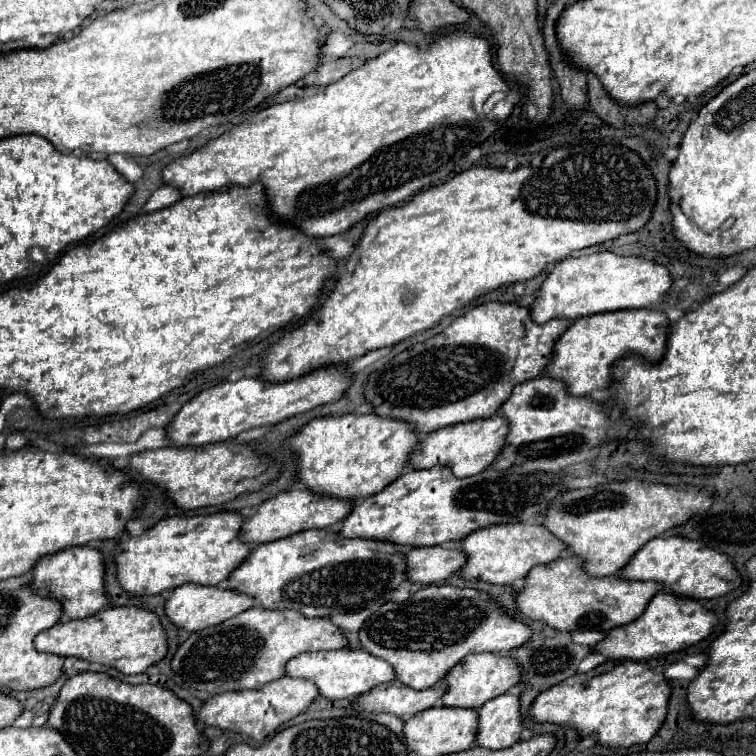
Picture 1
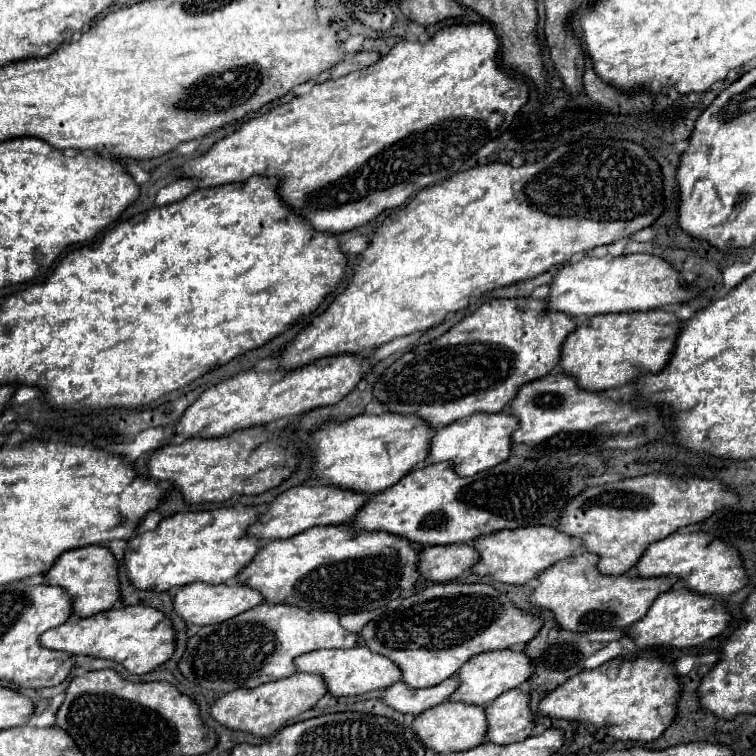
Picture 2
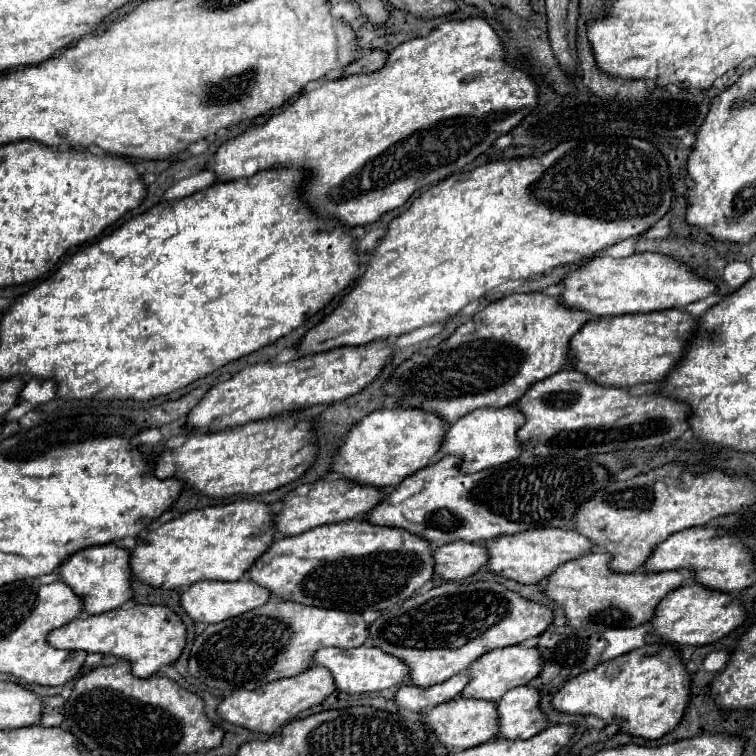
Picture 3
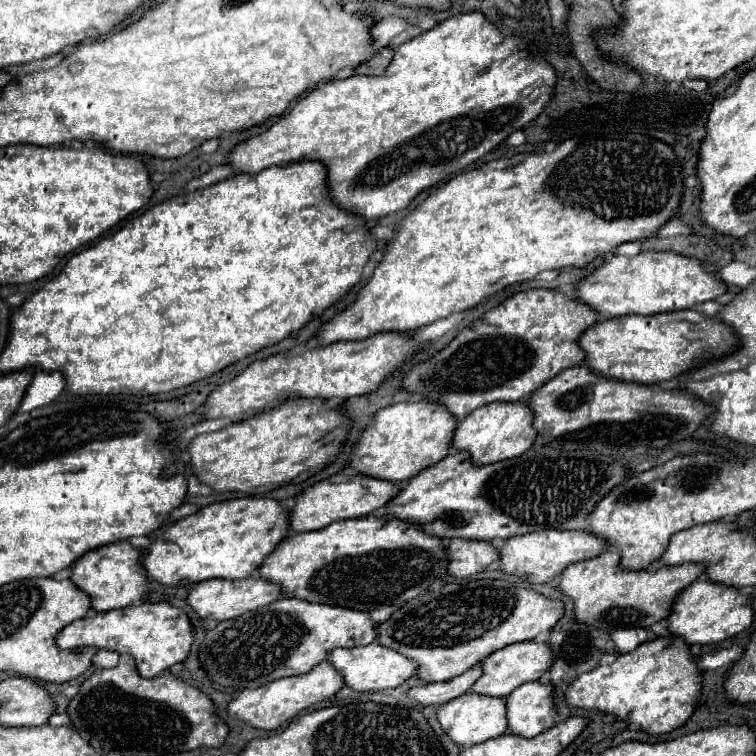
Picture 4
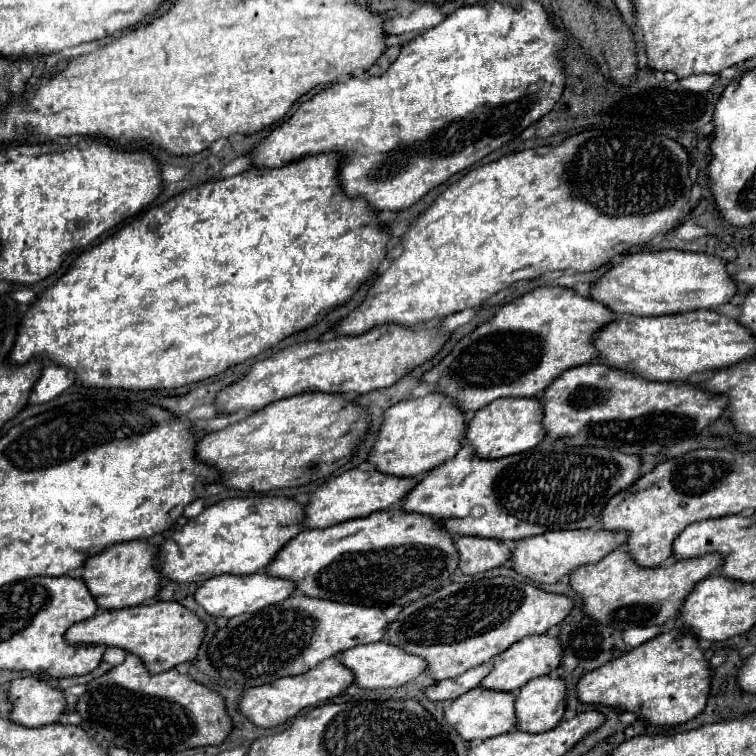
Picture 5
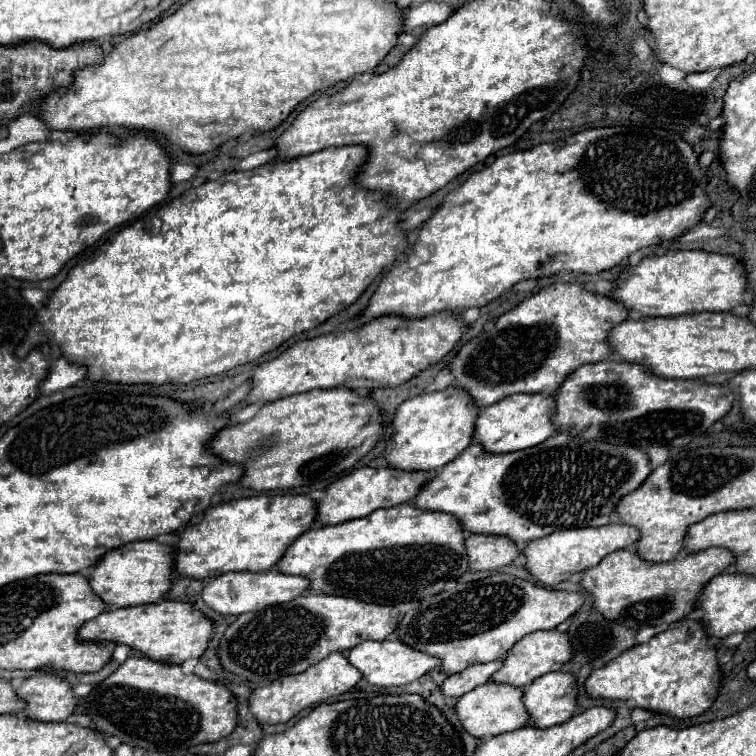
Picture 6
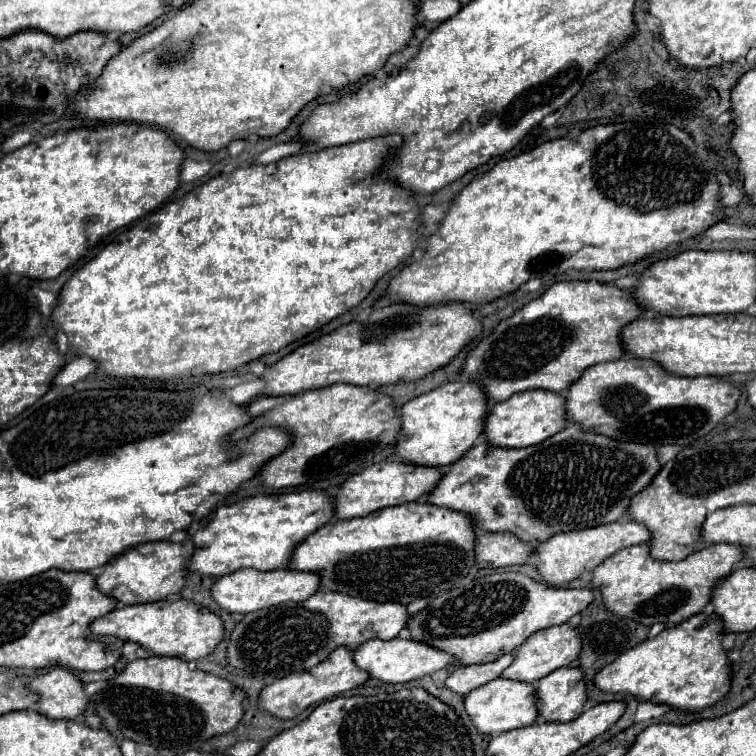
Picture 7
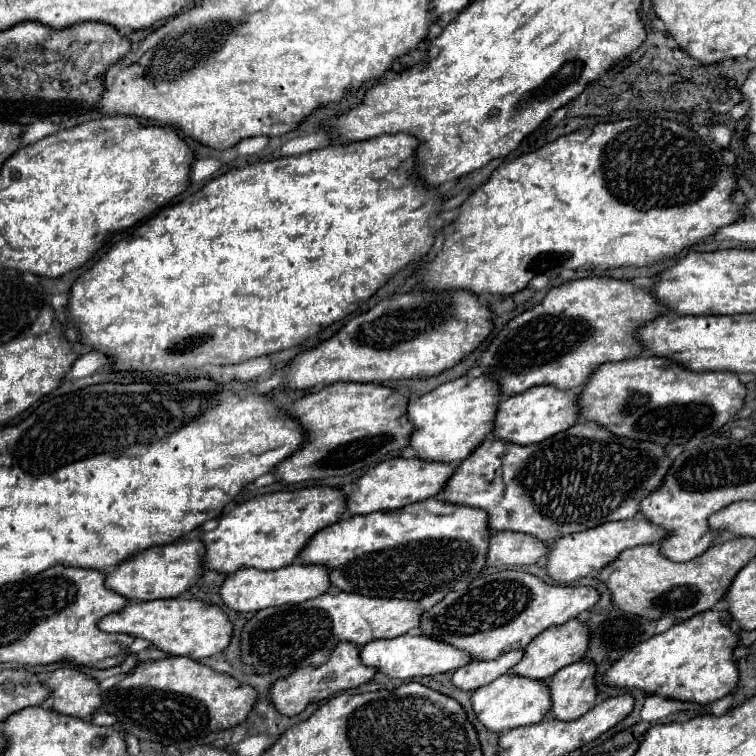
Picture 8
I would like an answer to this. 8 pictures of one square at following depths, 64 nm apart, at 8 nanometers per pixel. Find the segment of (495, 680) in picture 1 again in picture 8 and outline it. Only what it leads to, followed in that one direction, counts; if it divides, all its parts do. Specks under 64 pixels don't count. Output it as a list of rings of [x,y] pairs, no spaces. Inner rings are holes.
[[[572,618],[570,622],[566,622],[562,626],[550,626],[540,636],[536,636],[536,640],[532,640],[526,646],[524,658],[520,660],[520,664],[516,664],[516,668],[512,668],[512,672],[534,678],[534,680],[548,680],[560,668],[582,660],[586,656],[586,652],[588,652],[588,624],[578,622],[578,618]]]

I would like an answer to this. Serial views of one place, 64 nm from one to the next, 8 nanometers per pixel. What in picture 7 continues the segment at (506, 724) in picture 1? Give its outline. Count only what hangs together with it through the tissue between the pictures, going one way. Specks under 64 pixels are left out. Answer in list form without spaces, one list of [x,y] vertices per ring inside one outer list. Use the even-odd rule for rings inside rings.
[[[564,666],[536,682],[538,710],[544,722],[570,722],[584,712],[586,682],[576,666]]]

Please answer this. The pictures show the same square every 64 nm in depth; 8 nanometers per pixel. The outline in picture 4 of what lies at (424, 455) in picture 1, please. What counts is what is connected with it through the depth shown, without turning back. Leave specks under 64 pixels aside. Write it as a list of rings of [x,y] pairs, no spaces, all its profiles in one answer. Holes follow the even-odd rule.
[[[492,402],[474,410],[458,424],[452,446],[470,452],[474,464],[492,464],[524,454],[534,440],[536,430],[532,428],[532,410],[528,408],[528,402]]]

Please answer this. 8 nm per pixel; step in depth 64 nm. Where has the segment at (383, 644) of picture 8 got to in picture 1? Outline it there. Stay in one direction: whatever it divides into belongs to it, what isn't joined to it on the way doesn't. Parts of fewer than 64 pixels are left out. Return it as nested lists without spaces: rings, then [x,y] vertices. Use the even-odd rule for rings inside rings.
[[[332,650],[332,652],[312,652],[312,654],[300,654],[292,658],[286,664],[286,676],[292,678],[308,678],[314,680],[314,684],[320,690],[320,696],[326,698],[352,698],[360,696],[368,690],[372,690],[376,684],[384,684],[388,680],[394,680],[394,668],[376,656],[370,656],[364,650]]]

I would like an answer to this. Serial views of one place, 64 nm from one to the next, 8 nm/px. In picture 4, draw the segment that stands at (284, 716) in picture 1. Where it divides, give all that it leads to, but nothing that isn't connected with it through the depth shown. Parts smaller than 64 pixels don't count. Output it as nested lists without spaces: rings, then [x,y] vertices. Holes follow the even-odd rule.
[[[326,660],[326,662],[320,662],[316,668],[312,668],[306,674],[280,678],[280,680],[274,680],[272,684],[264,684],[264,686],[254,688],[254,690],[242,690],[230,702],[228,712],[230,712],[230,716],[248,722],[254,728],[276,730],[278,726],[282,726],[290,718],[294,718],[300,710],[306,710],[306,708],[310,708],[322,700],[332,698],[342,686],[344,686],[344,678],[340,676],[340,672],[336,672],[332,662]]]

